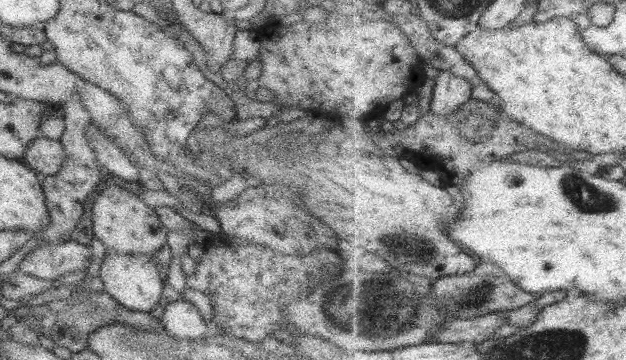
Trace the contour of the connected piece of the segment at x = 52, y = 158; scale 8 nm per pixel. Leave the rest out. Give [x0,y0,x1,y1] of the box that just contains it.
[20,136,64,178]

